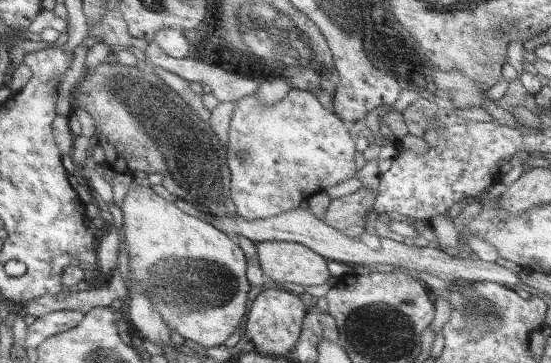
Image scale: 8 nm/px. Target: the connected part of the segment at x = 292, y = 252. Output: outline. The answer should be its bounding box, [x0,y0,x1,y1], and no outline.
[255,242,329,287]

